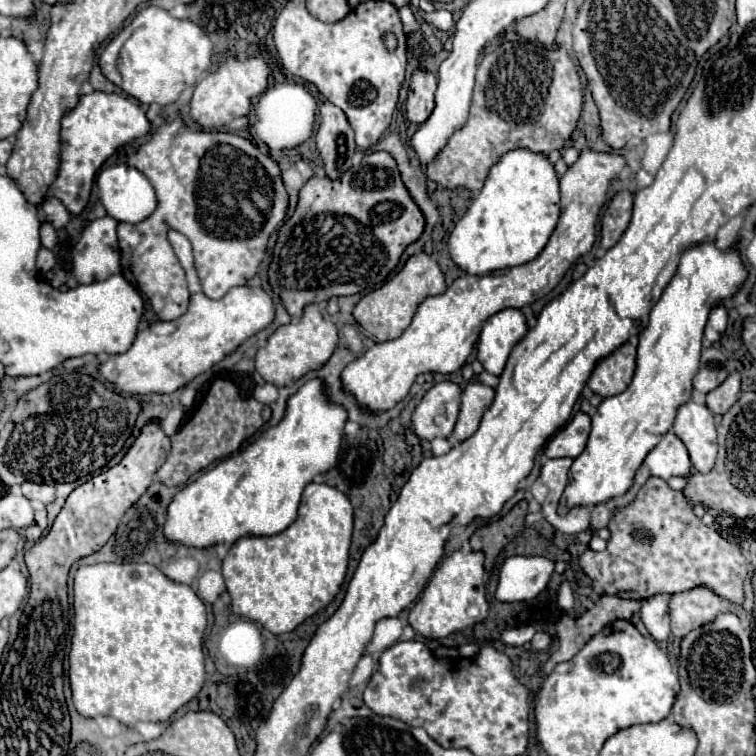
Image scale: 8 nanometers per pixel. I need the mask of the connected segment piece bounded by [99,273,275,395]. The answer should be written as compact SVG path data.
M187 273L187 281L189 289L195 291L183 317L169 323L157 321L147 329L141 329L127 353L113 355L99 367L101 375L119 391L133 395L173 393L223 361L245 339L267 329L275 319L275 301L261 287L235 287L219 301L213 301L201 293L201 285L195 273Z

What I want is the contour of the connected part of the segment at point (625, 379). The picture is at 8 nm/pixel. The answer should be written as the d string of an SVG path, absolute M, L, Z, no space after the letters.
M631 343L621 345L615 353L597 363L591 379L587 381L587 387L601 397L623 393L635 373L635 355L637 353Z

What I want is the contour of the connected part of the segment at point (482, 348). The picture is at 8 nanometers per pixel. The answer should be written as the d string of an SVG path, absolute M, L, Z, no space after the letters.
M503 309L489 317L481 329L481 337L477 343L477 359L483 363L483 369L499 377L513 347L525 335L527 325L519 309Z

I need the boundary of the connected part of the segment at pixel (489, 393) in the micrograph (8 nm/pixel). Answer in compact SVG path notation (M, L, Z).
M469 381L465 391L463 391L463 399L461 399L461 413L453 431L453 437L457 441L465 441L467 437L471 437L477 427L479 421L485 413L485 409L493 403L495 399L495 389L489 385L479 387L479 381Z

